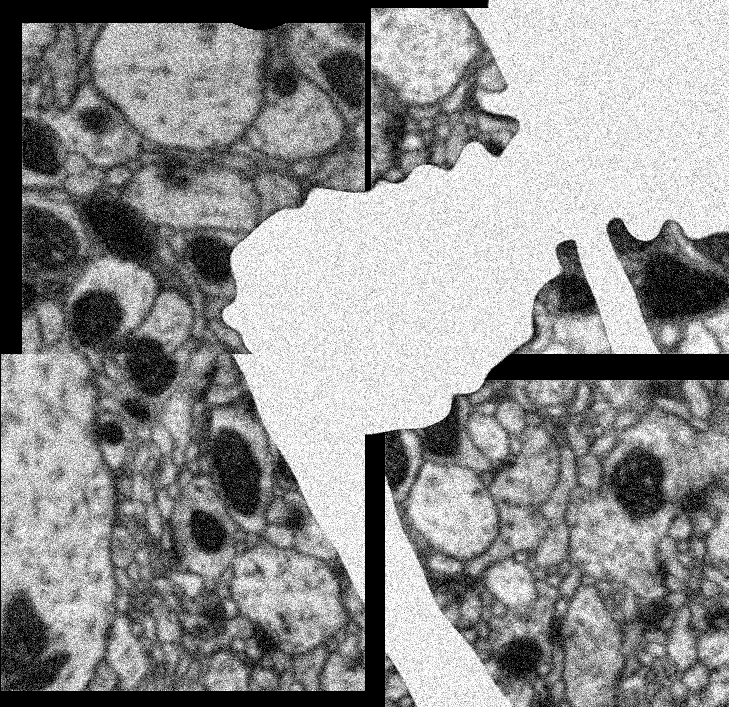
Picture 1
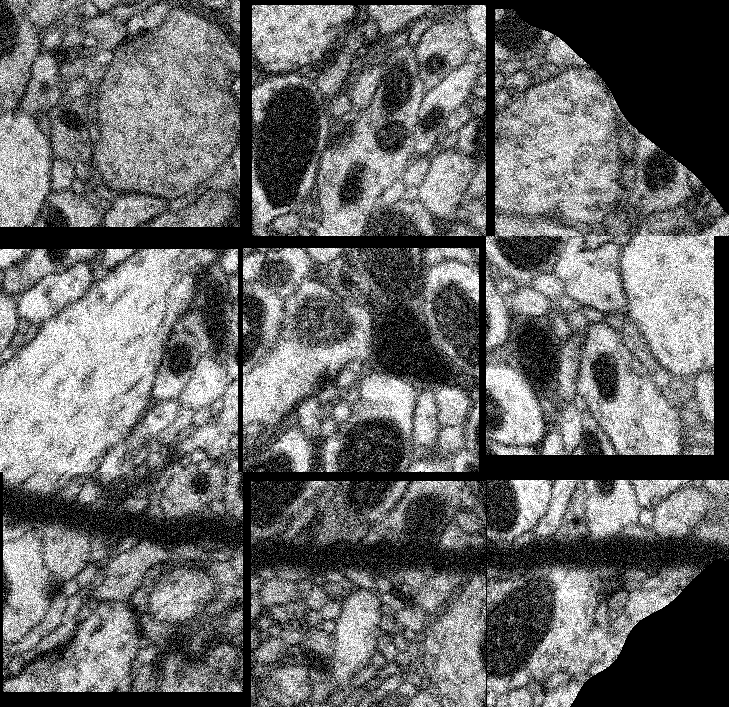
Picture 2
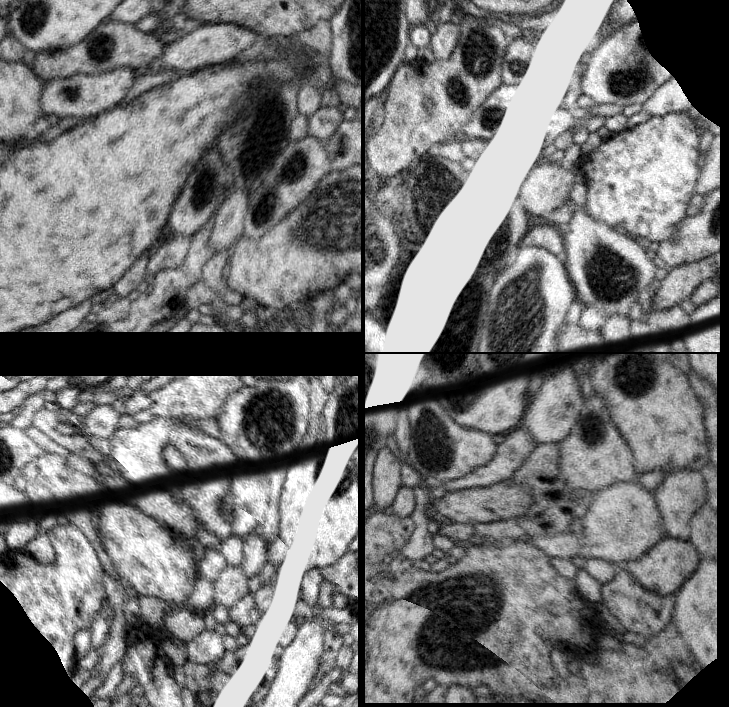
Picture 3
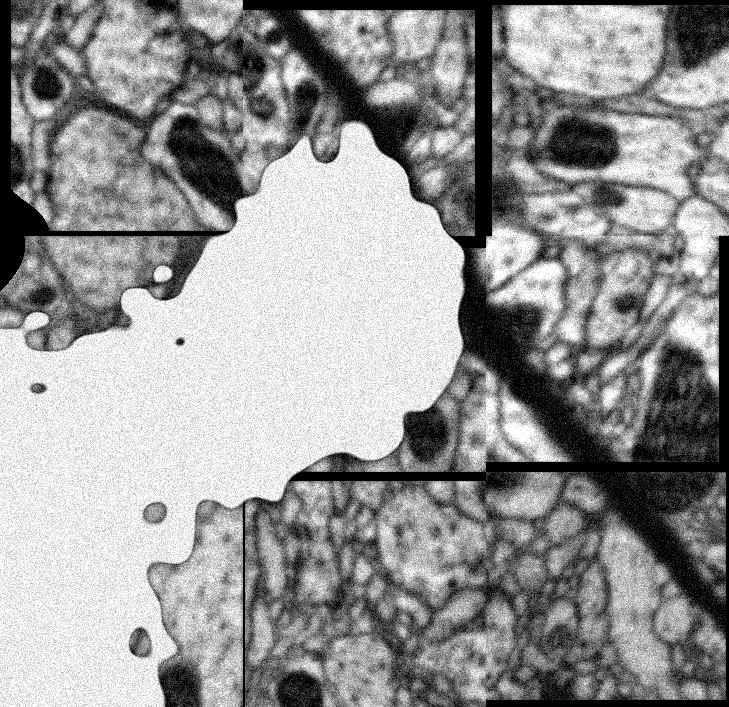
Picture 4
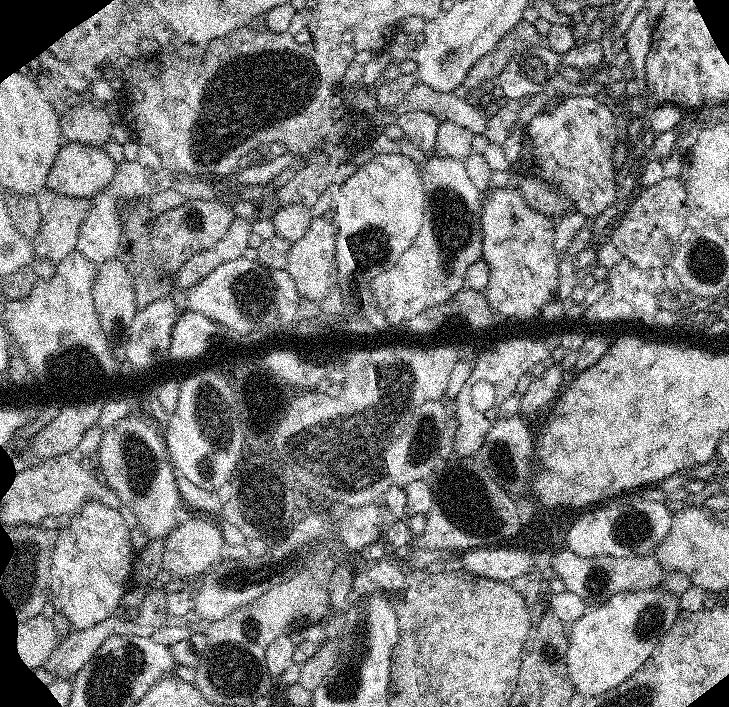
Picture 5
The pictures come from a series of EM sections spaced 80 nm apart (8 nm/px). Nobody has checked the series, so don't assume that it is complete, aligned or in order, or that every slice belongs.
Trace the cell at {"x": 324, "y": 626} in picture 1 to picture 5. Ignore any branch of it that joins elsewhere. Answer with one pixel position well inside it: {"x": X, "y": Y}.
{"x": 518, "y": 249}

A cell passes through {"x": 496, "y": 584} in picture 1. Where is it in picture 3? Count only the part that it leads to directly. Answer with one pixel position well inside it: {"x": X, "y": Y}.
{"x": 299, "y": 664}

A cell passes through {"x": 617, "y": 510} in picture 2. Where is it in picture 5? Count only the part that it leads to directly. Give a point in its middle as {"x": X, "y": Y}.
{"x": 114, "y": 287}

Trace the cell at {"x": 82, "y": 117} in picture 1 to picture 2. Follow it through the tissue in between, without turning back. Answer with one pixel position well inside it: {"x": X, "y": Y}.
{"x": 593, "y": 277}

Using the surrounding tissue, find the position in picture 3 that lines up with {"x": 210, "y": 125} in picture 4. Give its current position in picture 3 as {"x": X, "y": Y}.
{"x": 403, "y": 17}

